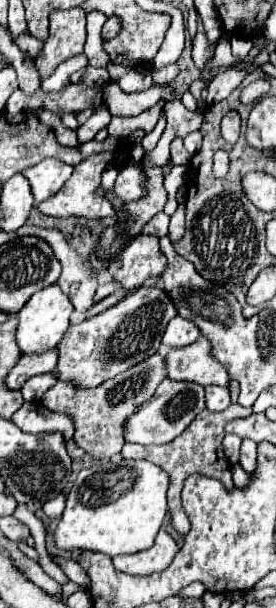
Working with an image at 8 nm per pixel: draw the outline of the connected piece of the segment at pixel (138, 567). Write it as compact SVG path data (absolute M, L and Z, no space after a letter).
M159 531L155 545L151 549L115 557L113 565L115 569L129 575L149 575L167 569L177 553L179 553L179 543L167 531Z

